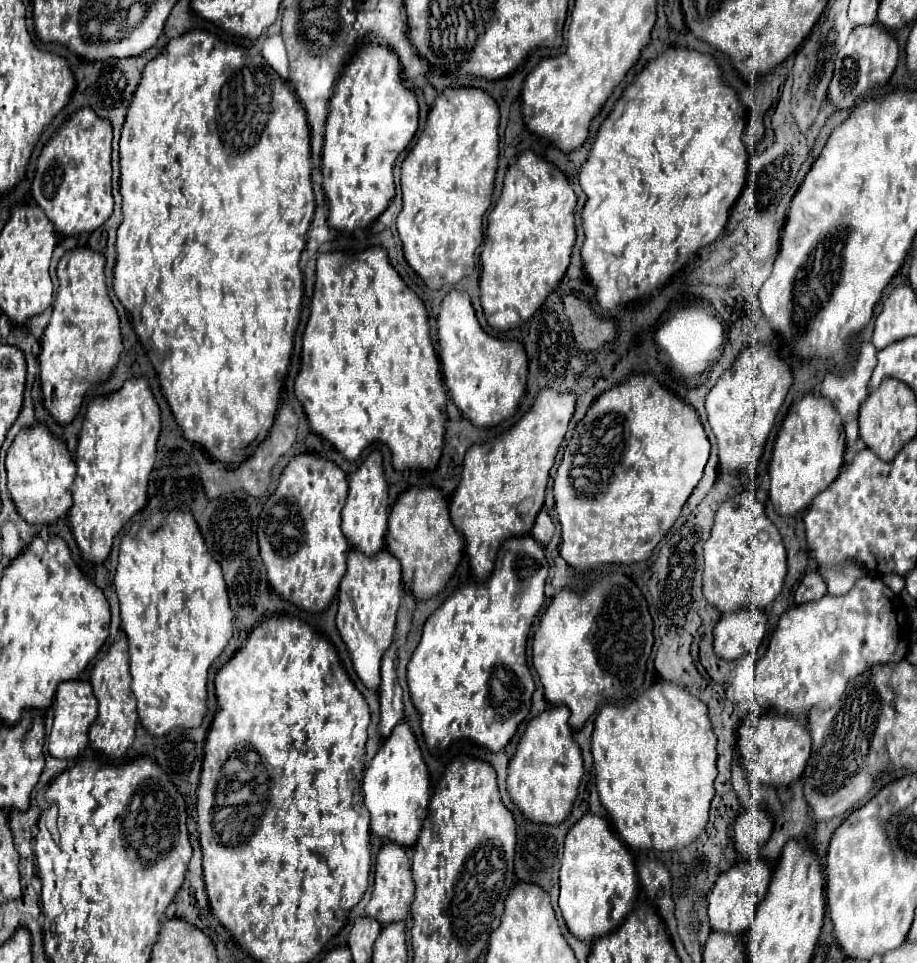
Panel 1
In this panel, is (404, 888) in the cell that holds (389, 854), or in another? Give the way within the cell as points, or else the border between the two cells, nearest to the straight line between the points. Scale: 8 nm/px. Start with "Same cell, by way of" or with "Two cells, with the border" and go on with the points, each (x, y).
Same cell, by way of (395, 866), (395, 875), (407, 879)

